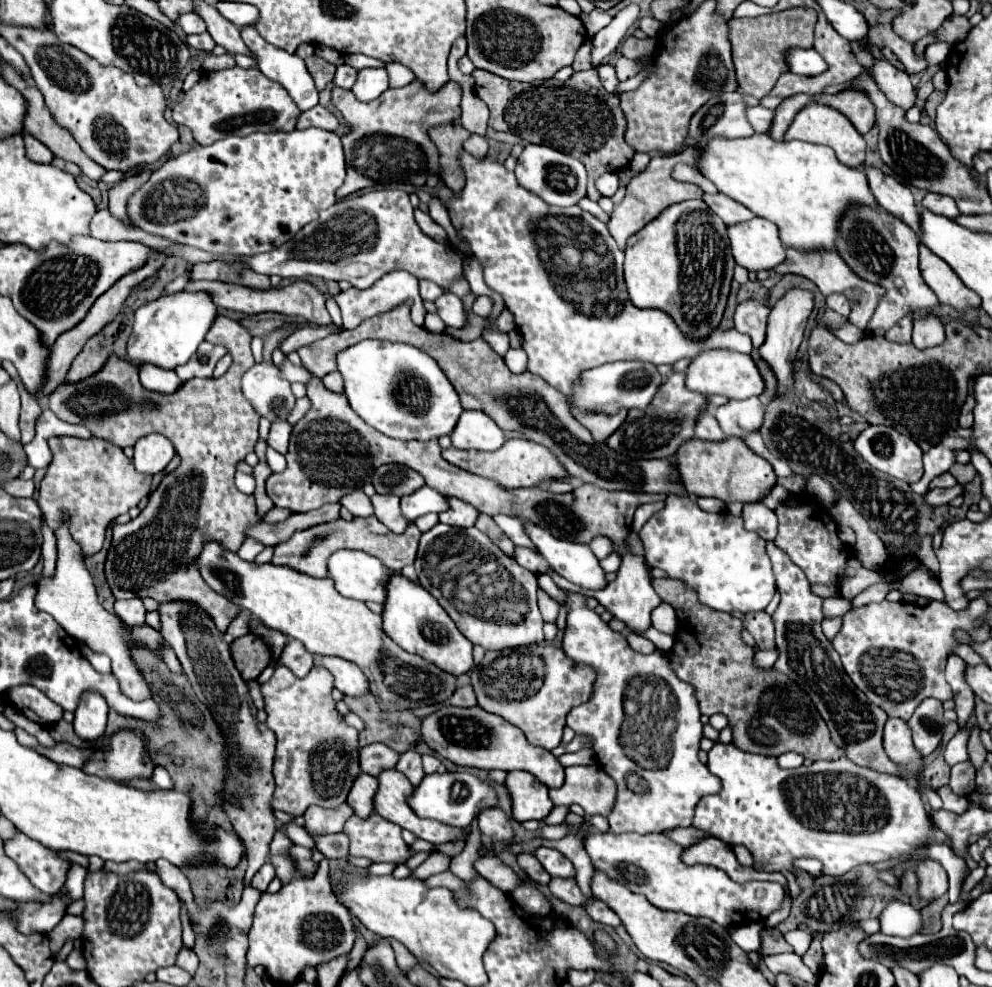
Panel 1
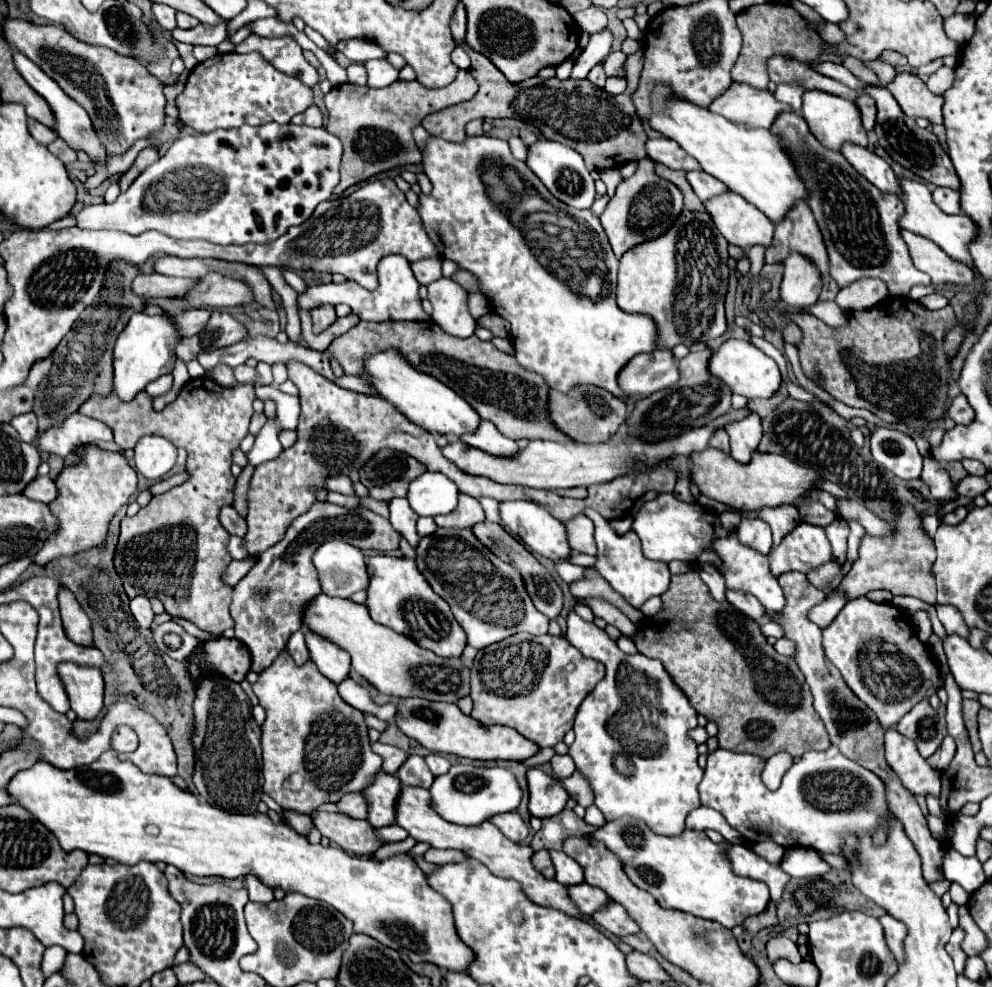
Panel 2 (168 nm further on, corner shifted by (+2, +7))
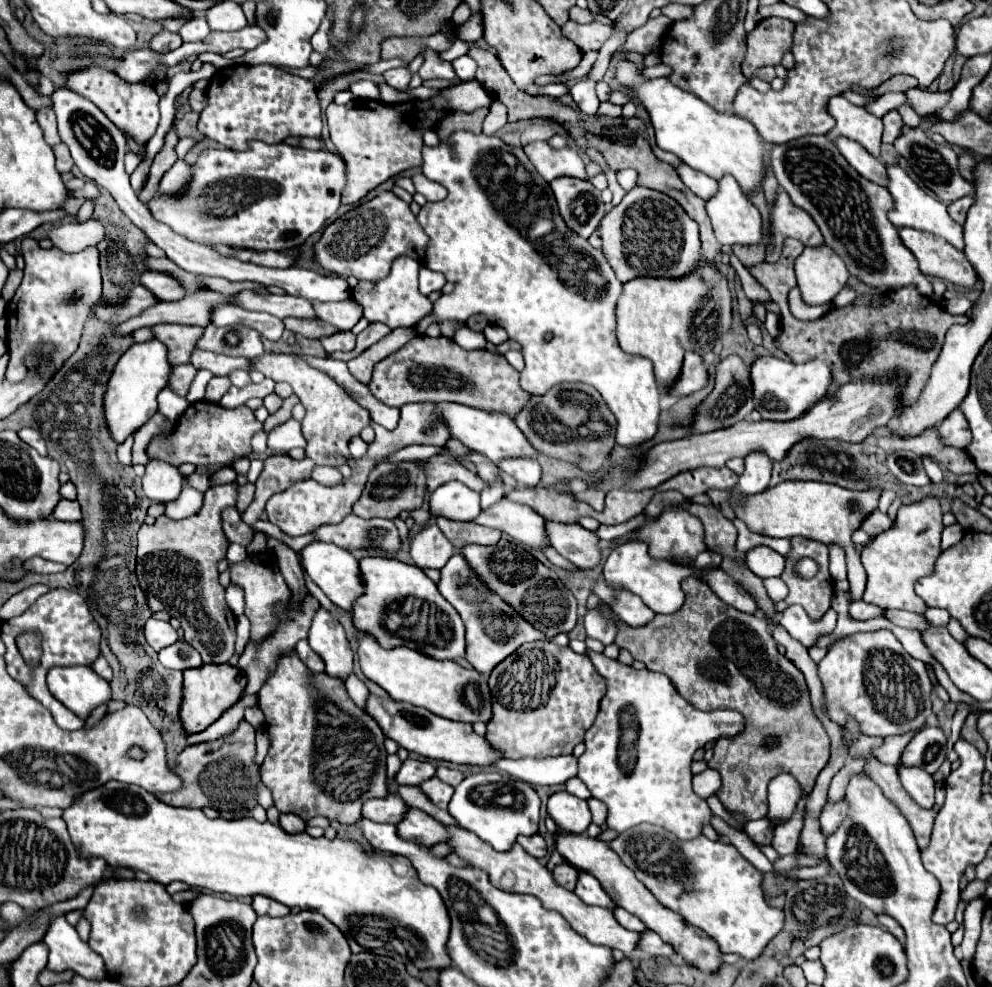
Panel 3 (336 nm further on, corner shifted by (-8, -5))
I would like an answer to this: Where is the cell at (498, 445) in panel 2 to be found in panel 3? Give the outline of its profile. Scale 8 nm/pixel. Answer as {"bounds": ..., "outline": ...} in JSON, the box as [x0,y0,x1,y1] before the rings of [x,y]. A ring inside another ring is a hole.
{"bounds":[499,458,541,486],"outline":[[[507,458],[507,460],[501,460],[499,468],[513,476],[519,486],[537,486],[539,480],[541,480],[541,466],[535,458]]]}

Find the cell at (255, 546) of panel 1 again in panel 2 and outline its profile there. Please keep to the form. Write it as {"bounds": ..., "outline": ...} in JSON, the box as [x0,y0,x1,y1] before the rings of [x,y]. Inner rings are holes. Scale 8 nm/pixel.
{"bounds":[229,536,249,560],"outline":[[[231,536],[229,540],[229,552],[235,560],[243,560],[249,556],[249,552],[245,552],[245,538],[239,538],[239,536]]]}

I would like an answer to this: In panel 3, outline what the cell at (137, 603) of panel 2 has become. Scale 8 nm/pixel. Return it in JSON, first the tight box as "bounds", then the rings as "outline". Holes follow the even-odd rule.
{"bounds":[145,618,179,652],"outline":[[[149,618],[147,624],[145,624],[145,638],[151,644],[151,648],[155,648],[159,652],[159,650],[175,644],[179,640],[179,634],[169,622]]]}

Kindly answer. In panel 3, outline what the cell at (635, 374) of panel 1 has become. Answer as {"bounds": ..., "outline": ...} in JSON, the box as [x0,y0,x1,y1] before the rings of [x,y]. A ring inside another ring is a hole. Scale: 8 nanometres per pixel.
{"bounds":[669,352,709,398],"outline":[[[687,352],[683,372],[679,380],[675,382],[675,386],[669,390],[669,394],[681,398],[681,396],[687,396],[705,388],[707,382],[709,382],[709,372],[707,372],[703,358],[697,352]]]}

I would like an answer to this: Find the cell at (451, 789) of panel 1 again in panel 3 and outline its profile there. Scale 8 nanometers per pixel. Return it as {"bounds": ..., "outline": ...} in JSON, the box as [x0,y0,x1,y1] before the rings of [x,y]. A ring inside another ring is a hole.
{"bounds":[449,772,539,852],"outline":[[[479,772],[467,776],[457,788],[449,804],[449,814],[465,828],[475,832],[497,852],[513,848],[517,836],[533,836],[539,828],[539,796],[527,782],[513,782],[499,772]]]}

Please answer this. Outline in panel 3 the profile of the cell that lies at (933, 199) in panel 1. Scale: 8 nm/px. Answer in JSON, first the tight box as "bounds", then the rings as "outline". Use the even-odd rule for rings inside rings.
{"bounds":[949,196,973,224],"outline":[[[965,196],[965,198],[959,198],[959,200],[955,200],[955,202],[951,202],[949,204],[949,216],[957,222],[957,224],[965,224],[965,218],[967,218],[967,212],[969,212],[969,208],[973,206],[973,196]]]}

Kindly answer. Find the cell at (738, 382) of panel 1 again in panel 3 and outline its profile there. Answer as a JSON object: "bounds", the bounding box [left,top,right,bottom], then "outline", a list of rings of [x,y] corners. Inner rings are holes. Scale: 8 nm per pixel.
{"bounds":[751,356,833,422],"outline":[[[763,356],[751,366],[751,382],[755,396],[755,410],[761,412],[763,420],[787,422],[803,416],[813,404],[827,398],[833,384],[831,366],[823,360],[807,360],[795,364],[791,360],[781,360],[777,356]]]}

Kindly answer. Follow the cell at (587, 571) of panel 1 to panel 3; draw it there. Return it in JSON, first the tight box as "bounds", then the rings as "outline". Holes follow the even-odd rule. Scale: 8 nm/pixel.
{"bounds":[473,498,549,548],"outline":[[[501,498],[497,504],[483,510],[473,522],[497,528],[531,548],[543,548],[549,544],[543,516],[539,516],[533,508],[511,502],[507,498]]]}

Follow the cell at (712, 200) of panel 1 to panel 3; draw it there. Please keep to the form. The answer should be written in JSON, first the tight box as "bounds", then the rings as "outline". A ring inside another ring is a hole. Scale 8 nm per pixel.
{"bounds":[675,162,717,200],"outline":[[[681,162],[675,170],[677,170],[679,178],[683,180],[683,184],[685,184],[691,192],[695,192],[697,196],[701,196],[703,200],[709,200],[709,198],[715,194],[717,184],[715,184],[715,180],[709,178],[707,174],[699,172],[699,170],[693,170],[691,166],[687,166],[687,164],[683,164],[683,162]]]}

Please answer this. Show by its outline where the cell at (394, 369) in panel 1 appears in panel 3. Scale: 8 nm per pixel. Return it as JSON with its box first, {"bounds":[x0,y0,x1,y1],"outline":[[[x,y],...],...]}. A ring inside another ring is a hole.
{"bounds":[439,402,539,462],"outline":[[[443,402],[439,404],[439,416],[445,420],[445,424],[451,430],[453,438],[459,438],[465,446],[469,446],[475,452],[485,454],[489,460],[499,462],[505,458],[515,458],[515,456],[523,456],[523,458],[535,458],[539,452],[529,444],[529,440],[523,436],[523,432],[515,426],[513,418],[509,418],[507,414],[491,414],[487,410],[479,410],[479,408],[469,408],[463,404],[451,404],[451,402]]]}

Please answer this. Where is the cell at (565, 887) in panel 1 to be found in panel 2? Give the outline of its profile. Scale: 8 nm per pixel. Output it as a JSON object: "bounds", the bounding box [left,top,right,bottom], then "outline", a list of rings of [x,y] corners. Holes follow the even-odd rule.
{"bounds":[567,882,609,916],"outline":[[[585,882],[575,884],[575,886],[569,886],[567,892],[569,892],[569,898],[573,900],[573,904],[577,904],[577,908],[579,908],[583,914],[589,914],[589,916],[591,916],[595,910],[599,910],[599,908],[609,900],[603,890],[593,888],[593,886],[585,884]]]}

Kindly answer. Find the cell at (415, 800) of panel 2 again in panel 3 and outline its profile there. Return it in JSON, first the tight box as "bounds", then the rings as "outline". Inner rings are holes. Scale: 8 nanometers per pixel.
{"bounds":[447,828,639,958],"outline":[[[447,828],[449,834],[451,834],[451,840],[449,844],[453,846],[453,850],[465,858],[469,864],[473,866],[479,866],[481,870],[485,870],[489,876],[491,876],[491,882],[505,890],[505,892],[519,892],[519,894],[531,894],[535,898],[541,900],[541,904],[547,908],[547,910],[555,910],[559,912],[575,932],[579,932],[581,936],[585,936],[587,940],[591,940],[591,944],[601,944],[601,946],[607,946],[607,948],[617,948],[621,950],[627,958],[633,958],[633,952],[637,948],[637,942],[639,942],[639,932],[631,932],[631,930],[625,930],[613,916],[611,910],[605,910],[605,908],[599,908],[599,906],[589,906],[589,904],[583,904],[579,900],[579,896],[575,896],[575,892],[569,892],[565,890],[563,886],[559,886],[553,878],[553,874],[537,860],[533,858],[531,854],[527,854],[519,844],[515,844],[509,852],[495,852],[491,846],[487,846],[483,840],[479,840],[473,832],[467,832],[463,828]]]}

